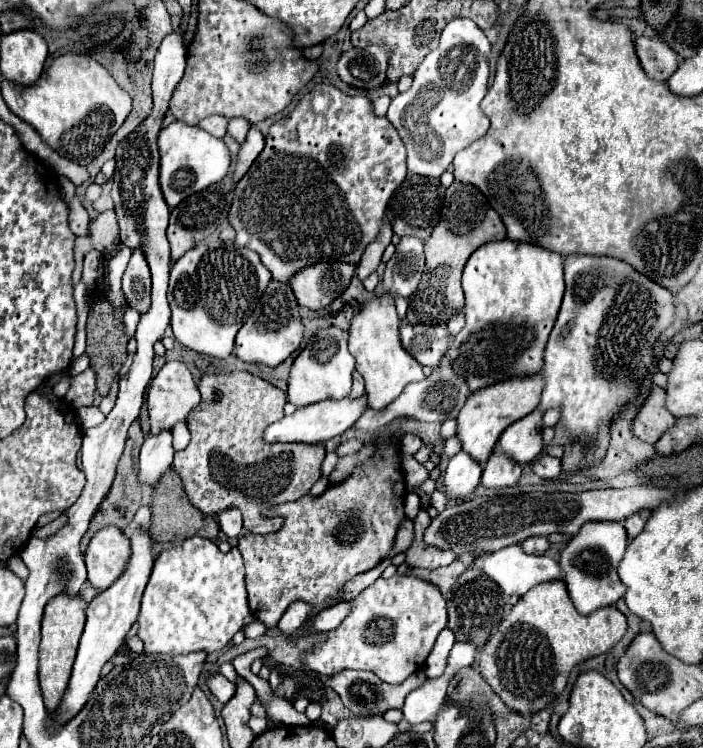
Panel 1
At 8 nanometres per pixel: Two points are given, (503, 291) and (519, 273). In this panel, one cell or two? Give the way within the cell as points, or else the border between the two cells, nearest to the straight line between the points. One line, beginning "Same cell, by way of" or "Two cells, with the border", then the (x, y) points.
Same cell, by way of (514, 284)

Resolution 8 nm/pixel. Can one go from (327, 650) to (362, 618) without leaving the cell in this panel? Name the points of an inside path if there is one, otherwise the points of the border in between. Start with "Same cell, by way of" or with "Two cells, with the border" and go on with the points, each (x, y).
Same cell, by way of (349, 629)

